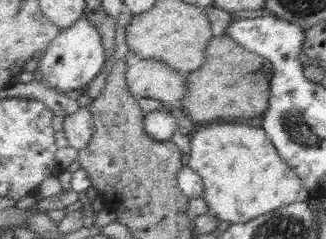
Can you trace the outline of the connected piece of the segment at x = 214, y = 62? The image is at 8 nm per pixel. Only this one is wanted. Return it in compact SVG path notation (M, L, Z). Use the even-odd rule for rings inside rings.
M229 35L214 37L207 54L208 62L201 69L189 73L189 93L183 100L183 110L200 126L218 123L219 120L256 118L270 108L273 76L276 67L261 54L242 46Z

